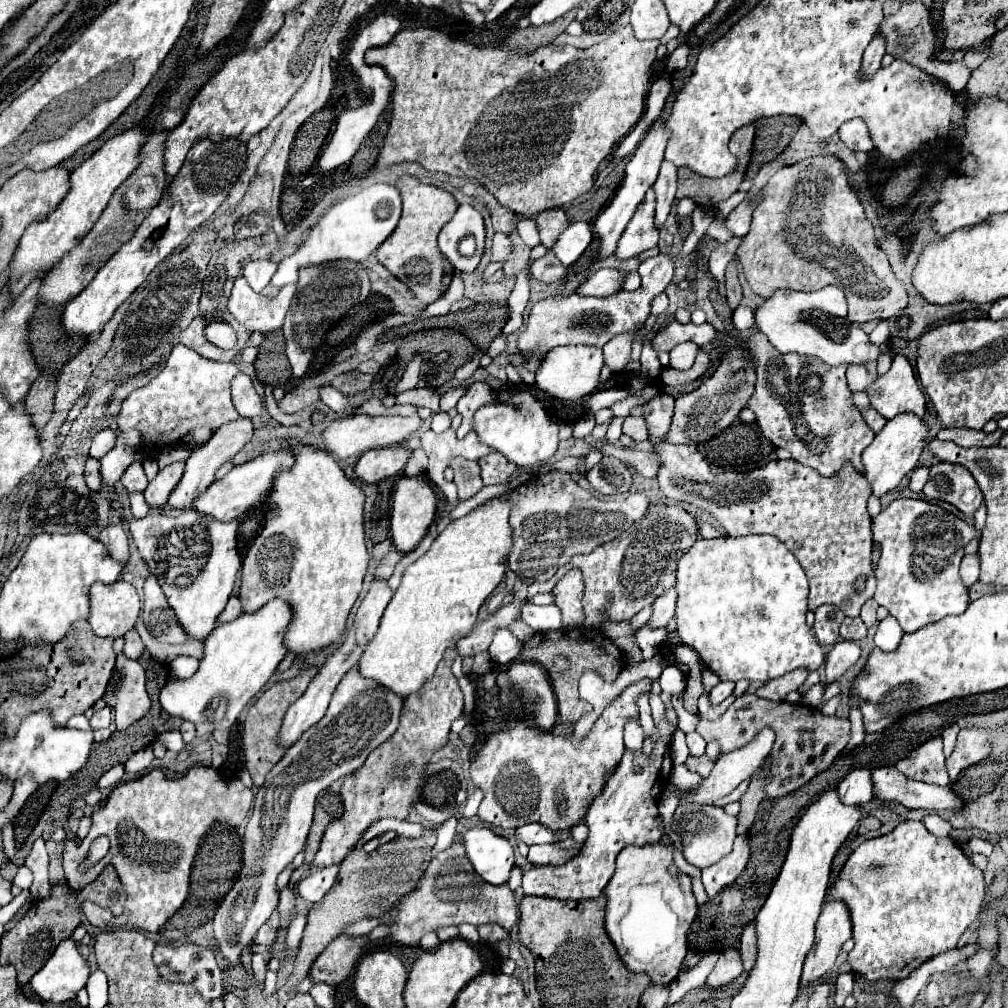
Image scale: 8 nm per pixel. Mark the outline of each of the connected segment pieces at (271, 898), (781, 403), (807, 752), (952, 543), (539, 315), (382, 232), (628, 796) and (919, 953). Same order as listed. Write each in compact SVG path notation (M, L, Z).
M351 667L339 681L325 717L307 729L303 737L299 737L299 741L285 753L285 759L281 759L281 763L267 773L255 797L255 809L243 835L243 867L239 879L213 917L215 939L221 955L231 967L241 965L243 951L251 951L255 933L277 909L277 875L305 847L317 795L335 779L343 779L357 771L365 763L367 755L395 733L401 705L403 699L397 693L373 679L363 677L359 667Z
M761 331L749 339L749 353L757 363L757 385L749 399L749 409L755 411L763 435L775 447L787 449L799 463L813 467L825 477L837 473L845 463L851 463L857 473L863 473L861 453L869 447L875 433L871 433L859 409L853 405L845 377L847 367L831 367L799 353L783 355Z
M745 693L739 695L737 701L715 721L701 719L697 725L697 733L705 739L717 739L721 743L721 753L727 753L731 749L737 749L739 745L745 745L755 737L755 733L763 727L771 727L777 735L775 745L769 753L769 759L773 759L771 771L773 779L767 785L767 797L783 797L799 787L803 787L809 779L813 779L817 773L825 771L833 761L841 754L850 739L851 724L848 718L825 717L821 711L807 707L807 705L789 705L789 703L773 703L767 699L759 699L757 695Z
M895 499L873 519L873 539L883 549L875 569L877 591L873 599L899 621L903 633L917 631L947 615L961 615L967 609L969 593L957 569L963 547L979 539L975 525L921 499Z
M659 253L657 257L649 257L641 263L639 273L643 277L643 285L637 291L619 291L609 297L579 297L575 293L563 297L547 297L535 303L525 333L519 335L519 351L521 353L545 353L559 345L591 345L603 347L615 335L645 323L651 313L651 301L665 291L671 283L675 271L675 263L671 255Z
M375 183L367 189L361 189L355 195L345 197L319 219L319 223L309 231L305 243L299 245L293 255L279 261L279 269L273 275L271 285L279 289L287 283L295 283L297 271L307 265L319 265L335 259L351 259L351 261L367 259L395 231L401 219L401 207L403 205L399 189L395 185L385 183Z
M655 727L645 739L639 751L625 749L621 763L607 781L603 793L593 801L585 823L589 827L589 837L581 853L561 867L531 867L523 871L523 891L525 895L541 895L553 899L595 899L603 893L609 883L615 857L627 845L645 845L661 839L661 827L657 825L657 797L669 781L671 761L671 737L663 737Z
M921 821L899 823L891 833L863 841L847 859L827 901L843 899L851 909L855 947L847 953L853 973L867 981L905 979L931 957L955 949L963 931L975 921L985 895L983 871L977 869L951 837L931 835Z

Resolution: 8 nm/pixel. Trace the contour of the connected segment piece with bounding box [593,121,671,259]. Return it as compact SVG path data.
M655 121L655 123L649 127L649 131L645 133L645 137L641 139L641 143L637 145L633 157L631 157L629 163L627 163L625 179L621 181L621 185L619 185L619 189L615 191L613 199L609 201L609 205L599 213L599 217L597 217L595 223L593 223L593 231L597 233L599 243L601 243L601 245L599 245L599 259L605 259L605 257L609 257L609 255L615 253L615 245L617 245L621 233L625 231L625 227L627 227L629 219L633 217L637 205L643 201L647 189L655 183L655 179L657 179L657 175L659 175L659 167L661 167L661 163L663 163L663 153L665 153L665 145L667 145L667 139L669 139L669 137L671 137L671 133L665 129L665 123L663 123L663 121Z

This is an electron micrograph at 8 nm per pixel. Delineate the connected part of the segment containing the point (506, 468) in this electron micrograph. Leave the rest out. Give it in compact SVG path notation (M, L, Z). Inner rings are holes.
M493 451L487 457L479 459L479 467L481 467L481 479L485 485L497 485L497 483L507 483L507 479L511 479L511 475L515 473L515 465L511 461L507 461L501 453Z

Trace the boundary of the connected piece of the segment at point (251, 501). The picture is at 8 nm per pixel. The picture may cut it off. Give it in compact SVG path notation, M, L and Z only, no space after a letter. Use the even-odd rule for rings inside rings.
M269 451L265 455L255 457L253 461L237 465L223 479L213 481L203 493L199 493L197 499L193 501L193 509L203 515L209 515L217 521L233 521L239 515L243 515L247 509L259 505L267 497L267 493L271 491L271 481L275 477L275 473L279 469L285 469L287 465L291 465L291 461L293 461L293 457L289 451Z

